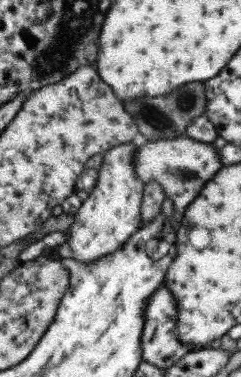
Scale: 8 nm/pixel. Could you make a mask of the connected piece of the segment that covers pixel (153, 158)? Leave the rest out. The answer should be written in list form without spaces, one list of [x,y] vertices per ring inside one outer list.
[[[184,135],[147,142],[134,150],[132,159],[135,174],[142,184],[154,180],[162,186],[166,198],[172,202],[172,218],[175,220],[181,218],[187,205],[197,196],[199,188],[223,167],[218,151],[211,144],[196,142]]]

